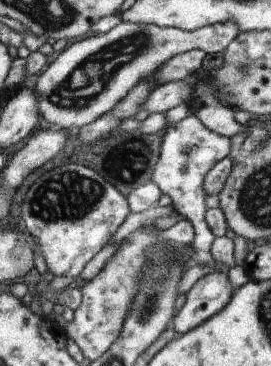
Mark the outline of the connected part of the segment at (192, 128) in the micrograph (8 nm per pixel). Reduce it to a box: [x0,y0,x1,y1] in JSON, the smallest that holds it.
[151,115,230,266]

